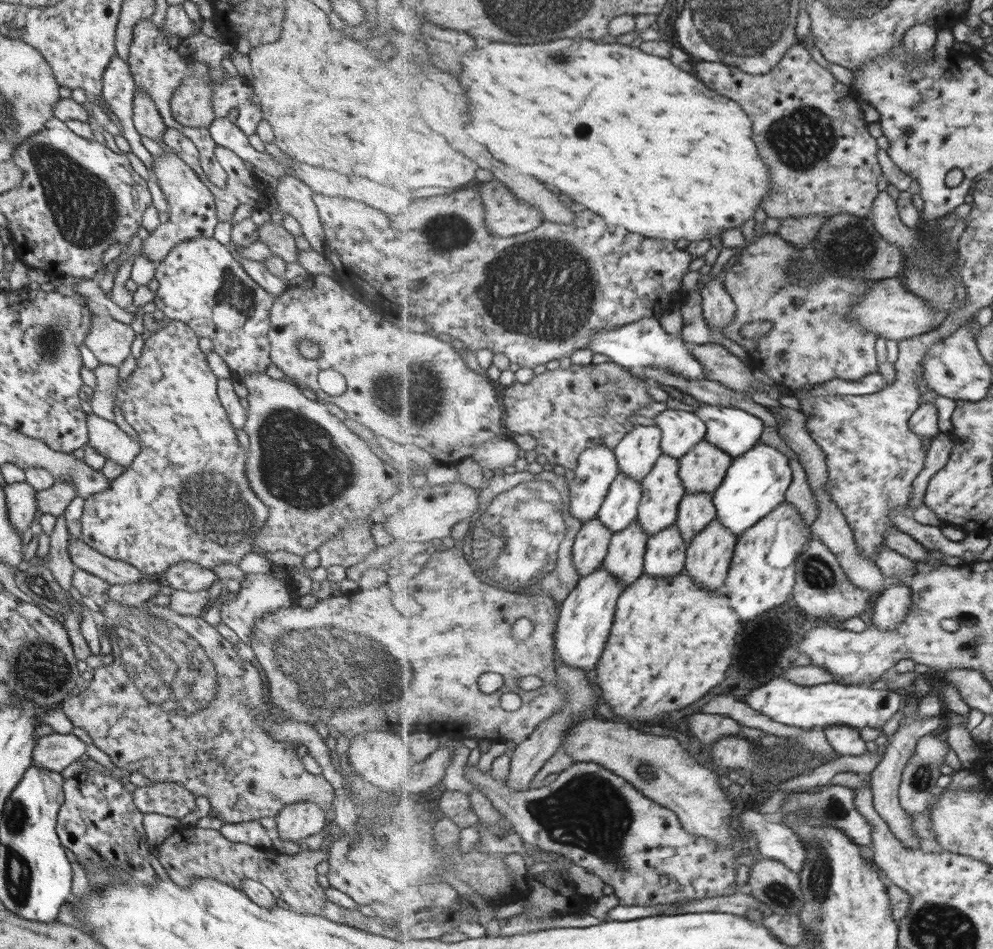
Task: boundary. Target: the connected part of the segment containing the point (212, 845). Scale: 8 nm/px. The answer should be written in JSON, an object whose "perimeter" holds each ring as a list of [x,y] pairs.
{"perimeter":[[[195,828],[170,834],[159,845],[156,858],[171,882],[179,887],[189,887],[193,879],[212,879],[241,890],[241,881],[248,879],[268,888],[275,898],[283,900],[295,913],[322,916],[344,925],[352,922],[348,909],[329,902],[324,888],[317,884],[315,865],[327,860],[326,847],[318,850],[302,847],[294,855],[285,855],[273,848],[267,851],[239,842],[229,842],[218,830]]]}

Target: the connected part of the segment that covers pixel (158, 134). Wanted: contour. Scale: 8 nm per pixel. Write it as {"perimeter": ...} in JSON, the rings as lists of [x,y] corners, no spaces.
{"perimeter":[[[136,88],[132,100],[132,123],[140,136],[147,137],[155,142],[162,142],[165,124],[161,121],[153,101],[142,88]]]}

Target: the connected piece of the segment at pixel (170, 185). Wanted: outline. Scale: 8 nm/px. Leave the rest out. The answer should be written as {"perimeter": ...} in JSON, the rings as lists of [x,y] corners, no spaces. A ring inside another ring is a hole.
{"perimeter":[[[163,152],[160,157],[151,158],[150,176],[167,201],[169,221],[159,223],[149,234],[142,234],[142,243],[137,254],[143,254],[145,260],[159,264],[177,243],[193,238],[211,237],[218,220],[211,192],[184,161],[175,154],[163,155]]]}

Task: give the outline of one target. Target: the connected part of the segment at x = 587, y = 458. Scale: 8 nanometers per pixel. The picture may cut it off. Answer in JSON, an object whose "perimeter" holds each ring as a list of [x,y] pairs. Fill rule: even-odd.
{"perimeter":[[[608,444],[590,446],[580,454],[578,467],[574,470],[575,478],[569,482],[571,514],[579,523],[585,524],[599,516],[612,482],[619,476],[620,471],[615,450]]]}

